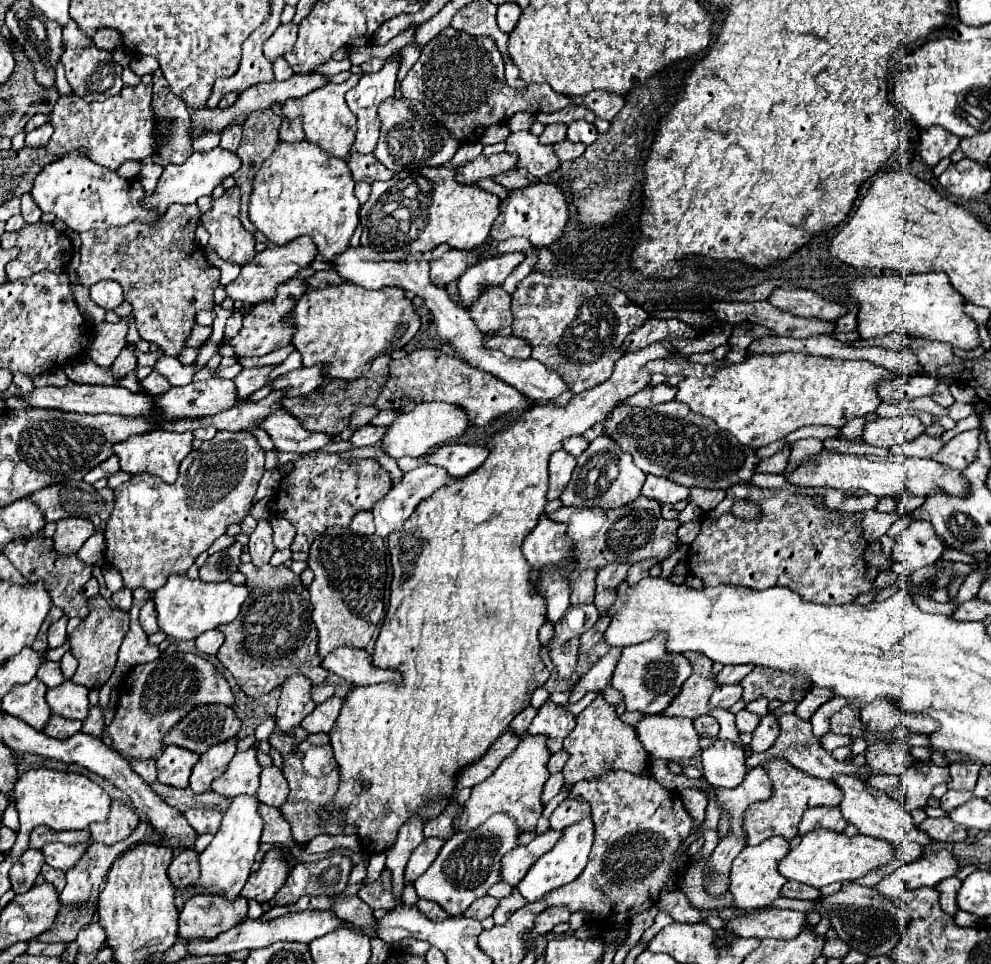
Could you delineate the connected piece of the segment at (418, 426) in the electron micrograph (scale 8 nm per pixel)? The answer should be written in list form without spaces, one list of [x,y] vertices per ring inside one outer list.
[[[430,401],[430,403],[418,403],[412,411],[398,415],[392,425],[388,425],[384,437],[382,437],[382,449],[394,457],[422,457],[428,455],[430,451],[434,451],[438,445],[448,443],[454,437],[460,437],[468,427],[468,415],[460,409],[454,407],[450,403],[438,403],[438,401]]]

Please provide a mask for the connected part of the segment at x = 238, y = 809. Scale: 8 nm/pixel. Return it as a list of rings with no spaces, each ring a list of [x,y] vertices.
[[[254,795],[236,797],[230,805],[230,811],[226,811],[224,815],[220,831],[214,835],[212,843],[198,855],[200,877],[186,891],[200,889],[212,895],[220,895],[228,901],[234,901],[250,875],[256,853],[260,849],[260,831],[262,831],[262,817],[258,815],[258,799]]]

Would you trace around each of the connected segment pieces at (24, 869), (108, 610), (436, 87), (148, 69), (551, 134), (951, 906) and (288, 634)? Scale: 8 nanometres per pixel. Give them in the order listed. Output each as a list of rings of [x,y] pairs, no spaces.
[[[28,849],[10,869],[10,883],[14,893],[26,893],[42,869],[42,851]]]
[[[100,595],[90,599],[88,605],[90,605],[90,615],[70,635],[70,651],[78,659],[78,669],[72,681],[88,689],[94,689],[94,687],[102,687],[106,679],[110,679],[116,667],[116,655],[118,655],[120,643],[128,631],[130,617],[122,609],[112,609]]]
[[[452,27],[440,31],[428,45],[424,45],[416,67],[408,71],[402,81],[402,95],[406,99],[418,99],[424,107],[436,117],[446,123],[450,133],[462,141],[462,137],[474,133],[476,129],[488,129],[496,123],[506,123],[514,113],[552,113],[564,109],[568,103],[584,105],[594,111],[600,119],[614,119],[614,115],[622,109],[624,97],[606,93],[606,91],[592,91],[584,97],[570,97],[552,91],[550,85],[532,83],[532,101],[530,91],[514,91],[504,83],[504,63],[502,55],[490,37],[474,37],[464,31],[456,31]]]
[[[136,55],[130,65],[128,65],[136,75],[146,75],[146,73],[154,73],[158,69],[158,61],[154,57],[146,57],[146,55]]]
[[[554,123],[554,125],[546,125],[544,127],[544,133],[540,135],[540,143],[542,145],[548,145],[548,143],[558,143],[558,141],[562,141],[562,139],[566,139],[566,125],[562,125],[562,123]]]
[[[954,877],[954,879],[946,879],[946,883],[938,883],[938,893],[940,893],[940,905],[942,905],[942,911],[950,917],[956,915],[958,911],[958,905],[956,905],[956,893],[960,889],[960,879]]]
[[[240,563],[238,571],[246,575],[250,595],[242,603],[238,619],[218,627],[226,637],[216,655],[218,661],[234,675],[238,687],[250,699],[270,693],[294,673],[306,675],[314,685],[324,683],[328,673],[318,667],[318,631],[310,619],[310,593],[300,577],[286,565],[262,565],[258,569],[252,563]]]

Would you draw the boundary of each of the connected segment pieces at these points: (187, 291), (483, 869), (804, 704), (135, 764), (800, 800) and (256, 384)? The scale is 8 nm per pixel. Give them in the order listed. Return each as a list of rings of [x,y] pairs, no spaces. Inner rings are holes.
[[[174,205],[168,207],[166,215],[154,225],[146,225],[140,221],[106,229],[106,231],[84,231],[82,247],[80,247],[80,267],[78,277],[84,287],[92,287],[100,279],[112,279],[122,285],[124,299],[132,305],[132,313],[136,317],[136,329],[142,339],[156,343],[166,355],[180,355],[184,349],[184,341],[190,335],[194,325],[194,313],[202,309],[214,309],[214,289],[220,285],[220,269],[206,261],[204,249],[196,243],[196,227],[200,225],[200,209],[198,205]]]
[[[506,813],[492,815],[488,821],[484,821],[474,831],[454,833],[444,843],[438,857],[430,865],[430,869],[426,869],[414,881],[418,897],[436,901],[450,915],[462,915],[472,905],[474,899],[484,897],[488,889],[500,881],[502,857],[518,845],[518,837],[520,837],[520,827]]]
[[[812,687],[810,691],[808,691],[808,695],[800,701],[800,705],[796,707],[796,715],[798,717],[802,717],[802,719],[810,719],[812,715],[814,715],[814,711],[822,705],[822,703],[826,703],[828,699],[832,699],[834,697],[834,691],[832,689],[824,689],[824,687]]]
[[[128,757],[124,758],[130,764],[132,770],[140,775],[147,783],[150,784],[154,783],[154,781],[158,781],[156,764],[154,760],[141,761],[129,759]]]
[[[772,759],[772,761],[764,761],[760,763],[770,781],[772,781],[772,795],[768,801],[758,801],[752,803],[746,811],[744,811],[744,835],[746,835],[746,845],[758,845],[768,837],[780,835],[788,841],[792,841],[798,835],[798,823],[802,819],[802,813],[810,807],[838,807],[842,801],[842,791],[834,781],[826,781],[826,779],[818,779],[818,777],[810,777],[802,771],[798,771],[796,767],[792,767],[786,759]]]
[[[254,367],[254,369],[242,369],[236,379],[234,379],[234,385],[236,385],[236,393],[238,393],[238,399],[246,399],[250,393],[258,391],[260,387],[264,387],[268,383],[268,373],[270,373],[272,367]]]

